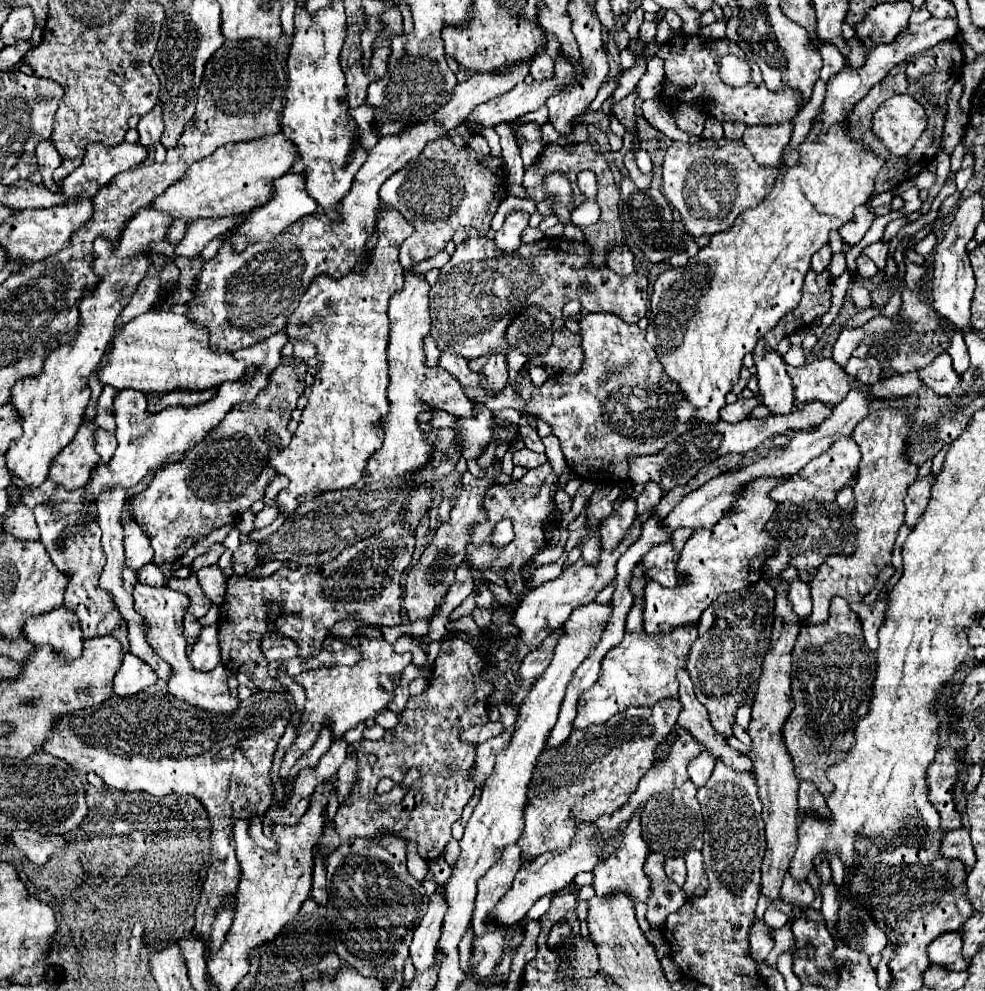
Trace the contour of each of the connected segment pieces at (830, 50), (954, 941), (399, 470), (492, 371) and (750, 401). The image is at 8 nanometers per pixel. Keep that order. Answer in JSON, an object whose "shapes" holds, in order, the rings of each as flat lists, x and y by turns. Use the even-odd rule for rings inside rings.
{"shapes":[[[821,46,821,56,823,56,823,68,821,68,821,78,823,82,829,80,829,76,837,74,845,66,845,58,839,54,835,46]],[[961,932,953,934,941,934,941,938,933,940,927,948,929,962,939,964,945,970,967,970,967,962,961,954]],[[413,268,405,270,405,286,401,292,395,292,389,300,389,320,391,320,391,334,387,344,387,362,389,362,389,386,387,386,387,400,389,412,381,418,381,426,385,430,383,446,377,450,365,466,361,479,363,484,372,484,391,480,389,476,403,476,425,468,429,462,429,442,425,442,423,432,419,430,417,414,429,408,446,411,456,417,469,417,473,413,473,402,465,398,465,392,457,378,451,378,449,372,443,368,427,368,425,364,425,350,423,340,429,334,431,318,429,318,429,290,423,274,417,274],[364,476,371,476,366,483]],[[491,354,491,356,481,356,477,360,471,360,469,370,481,376,481,386,485,390,491,392,503,390,509,384,505,354]],[[753,396,753,398,740,397,736,402,726,404,727,406,721,410,721,420,723,422,741,422,741,420,749,418,753,408,759,404,761,404,761,400,757,396]]]}

